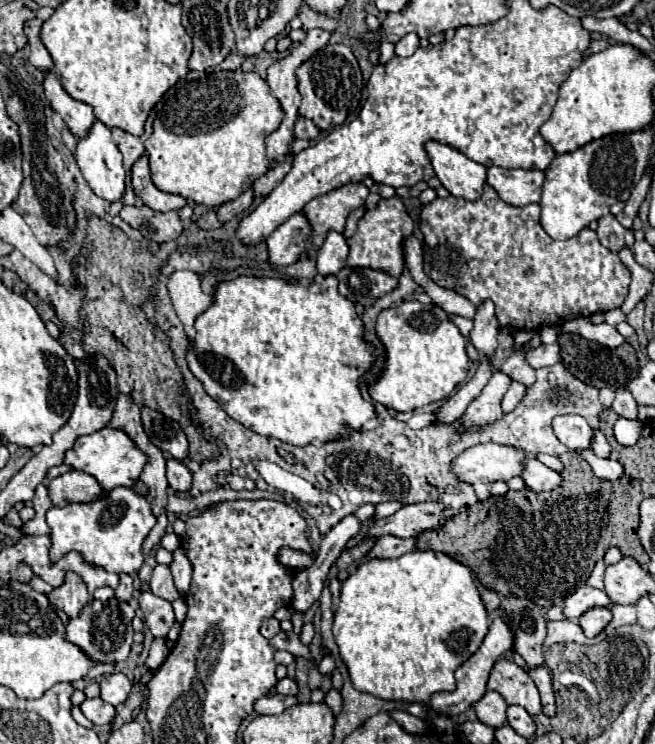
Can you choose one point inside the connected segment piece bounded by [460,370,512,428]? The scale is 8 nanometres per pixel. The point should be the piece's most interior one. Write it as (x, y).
(486, 408)

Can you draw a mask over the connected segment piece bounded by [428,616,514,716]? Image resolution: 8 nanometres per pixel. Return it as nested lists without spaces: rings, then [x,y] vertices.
[[[496,616],[494,622],[490,624],[490,630],[484,638],[484,642],[480,644],[480,648],[476,650],[476,654],[472,654],[472,658],[468,658],[468,662],[464,662],[458,670],[456,670],[456,690],[454,692],[438,692],[432,696],[428,708],[432,714],[446,714],[446,716],[456,716],[466,712],[472,704],[476,704],[484,692],[486,692],[486,682],[490,676],[490,670],[494,666],[494,662],[508,650],[514,648],[514,630],[512,624],[508,620],[508,616]]]

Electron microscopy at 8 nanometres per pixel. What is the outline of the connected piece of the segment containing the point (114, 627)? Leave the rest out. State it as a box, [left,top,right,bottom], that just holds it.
[66,598,134,664]

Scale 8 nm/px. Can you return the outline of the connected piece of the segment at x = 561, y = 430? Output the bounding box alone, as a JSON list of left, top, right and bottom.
[552,414,594,452]

